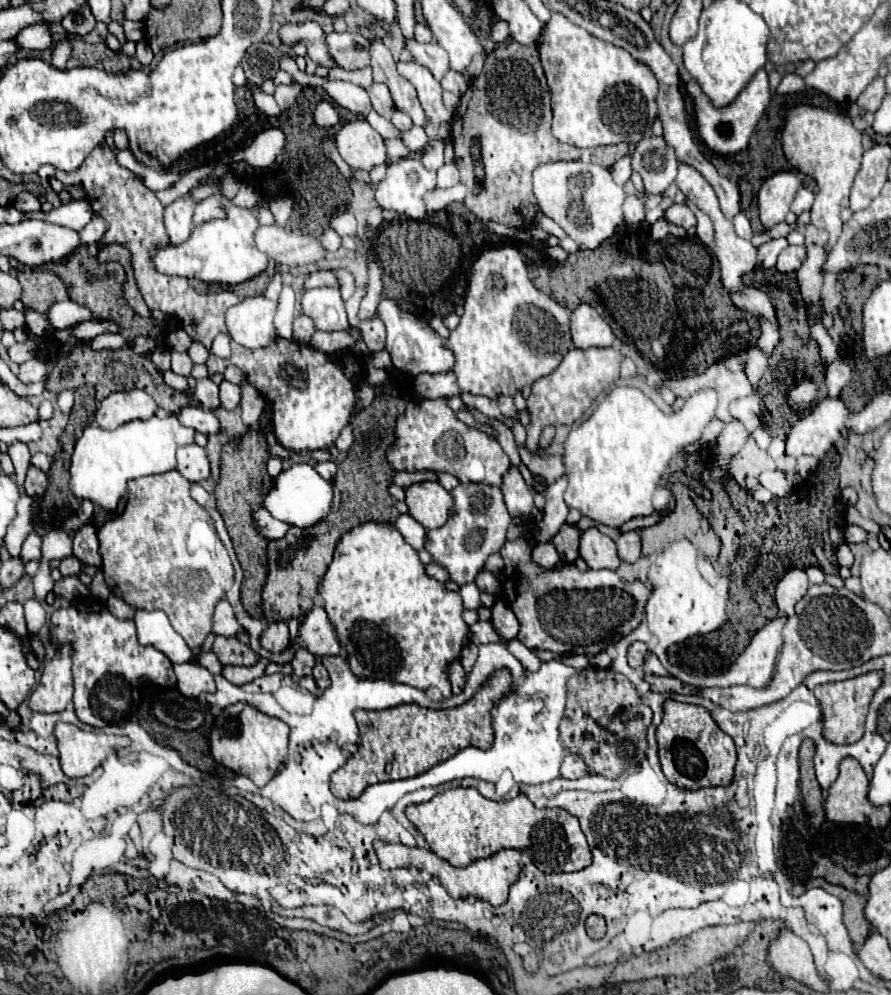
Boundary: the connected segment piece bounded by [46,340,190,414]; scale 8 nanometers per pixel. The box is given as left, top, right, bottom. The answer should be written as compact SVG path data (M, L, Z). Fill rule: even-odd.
M76 342L74 348L70 348L70 352L66 356L60 356L60 350L56 346L56 354L54 356L48 356L48 358L56 358L58 364L50 370L50 376L46 380L46 390L58 394L62 390L76 390L78 386L82 384L92 384L94 390L96 390L96 400L100 402L102 398L106 398L110 392L120 392L120 390L132 390L132 388L142 388L146 390L160 408L164 408L166 412L170 414L178 414L182 406L188 406L188 396L186 394L180 394L180 392L174 392L170 386L166 386L160 370L156 368L148 368L142 364L142 358L148 358L148 356L138 356L134 350L92 350L90 344L86 342ZM64 364L70 364L72 366L72 378L70 380L64 380L64 378L58 378L58 372Z

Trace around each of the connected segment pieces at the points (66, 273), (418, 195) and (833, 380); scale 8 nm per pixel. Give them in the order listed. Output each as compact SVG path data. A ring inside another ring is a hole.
M84 244L80 248L76 248L76 252L70 256L70 260L66 260L64 264L60 262L48 262L44 264L42 268L44 270L50 270L54 274L58 274L64 284L68 284L70 288L70 298L78 304L84 304L84 306L90 306L90 310L98 316L98 318L112 318L114 316L114 306L126 306L124 300L122 300L122 280L124 280L124 270L120 264L116 262L110 262L110 264L98 264L96 262L96 256L98 256L98 246L96 244ZM72 282L74 284L74 290L72 290ZM106 310L106 312L104 312Z
M406 156L388 164L386 178L376 184L376 202L384 210L396 210L412 220L426 216L424 194L436 186L436 172L426 170L418 156Z
M836 358L836 360L826 368L828 394L830 394L830 396L838 396L838 394L842 392L842 388L848 384L850 378L852 378L852 368L850 368L842 358Z

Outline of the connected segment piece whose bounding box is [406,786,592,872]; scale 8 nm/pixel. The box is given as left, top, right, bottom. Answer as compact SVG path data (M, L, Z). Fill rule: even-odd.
M458 786L458 788L450 788L450 790L444 790L444 792L436 794L432 800L428 800L424 804L410 804L406 808L406 816L422 832L422 836L430 844L430 850L434 854L438 854L440 858L448 860L452 866L468 866L474 858L492 856L494 852L498 852L502 848L516 848L516 850L528 848L528 846L532 846L532 830L536 830L536 828L538 828L538 850L534 850L534 852L538 852L540 856L542 854L546 856L546 864L542 862L542 864L536 864L536 866L550 866L550 872L576 872L576 870L582 870L582 868L590 866L590 862L592 862L592 854L590 854L588 842L586 842L586 836L580 830L578 820L572 814L568 814L566 810L560 810L560 808L538 810L524 794L518 794L512 800L494 802L494 800L484 798L472 786L470 788L460 788ZM556 848L558 848L558 852L560 852L560 848L566 848L564 850L566 852L566 856L564 856L566 862L554 862Z

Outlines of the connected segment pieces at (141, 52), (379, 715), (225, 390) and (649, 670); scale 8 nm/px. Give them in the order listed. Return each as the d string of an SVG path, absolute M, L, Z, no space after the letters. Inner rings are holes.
M142 40L136 43L135 57L143 66L149 66L151 64L154 54L146 41Z
M508 668L496 670L472 696L456 708L430 710L418 704L400 704L386 710L356 710L354 718L360 728L360 748L350 760L332 774L330 790L338 798L356 798L366 786L386 780L402 780L418 776L432 766L448 760L466 746L488 750L494 742L490 710L512 686L512 674Z
M222 382L220 384L220 406L224 410L234 410L236 406L240 406L240 386L232 384L232 382Z
M648 654L644 664L642 664L644 674L658 674L658 676L668 676L668 672L664 670L664 666L660 664L660 660L654 654Z

